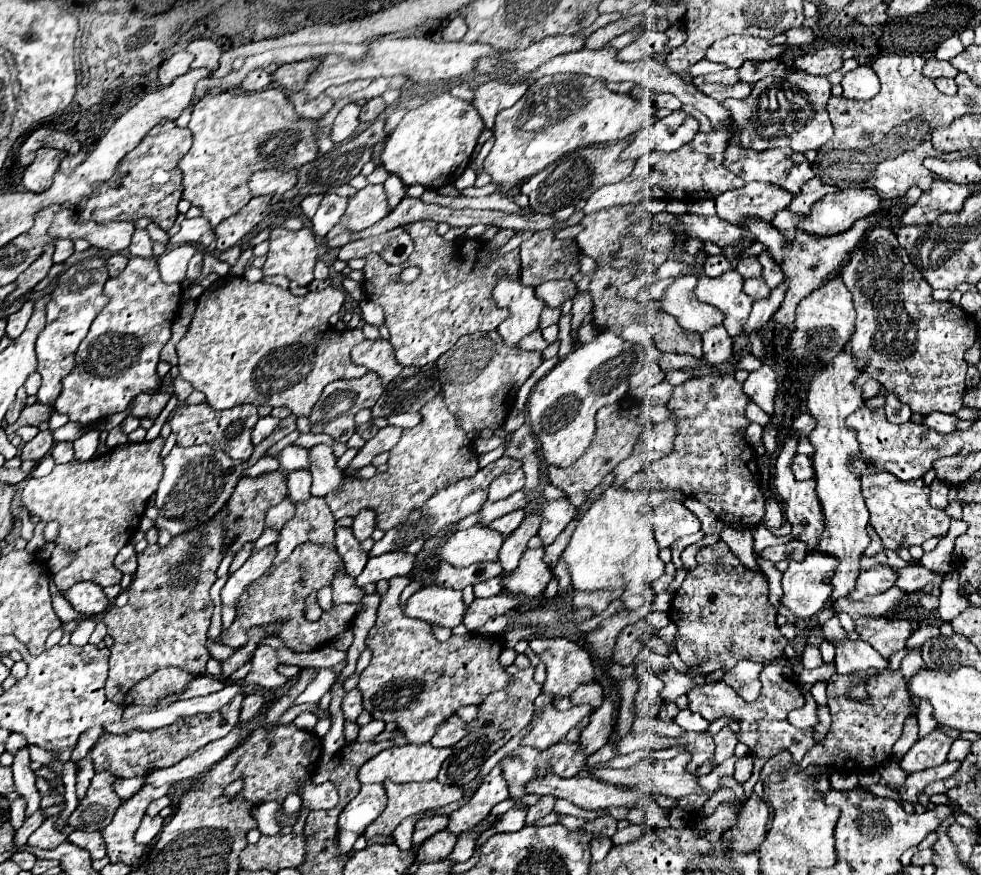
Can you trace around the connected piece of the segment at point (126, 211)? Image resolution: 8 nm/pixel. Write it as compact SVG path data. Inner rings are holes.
M163 119L151 129L141 143L127 153L117 165L113 177L105 183L93 185L93 193L79 213L81 221L109 223L109 221L135 221L139 217L151 217L161 229L169 229L179 215L177 203L181 199L181 179L179 159L191 149L189 129L181 129L171 119Z

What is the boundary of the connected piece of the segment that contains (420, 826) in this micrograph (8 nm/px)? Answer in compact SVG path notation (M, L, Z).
M443 815L419 819L419 821L415 823L415 831L413 831L413 847L419 847L425 839L429 839L429 837L433 837L435 833L443 831L443 829L447 827L447 821L449 821L449 817L443 817Z

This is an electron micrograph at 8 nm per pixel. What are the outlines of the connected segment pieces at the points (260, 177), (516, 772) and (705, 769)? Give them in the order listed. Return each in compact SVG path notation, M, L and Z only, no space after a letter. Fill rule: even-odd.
M275 169L257 171L249 179L249 191L251 195L271 195L271 201L277 203L285 191L295 187L295 183L297 183L295 171L289 173L279 173Z
M555 743L553 747L545 749L545 751L537 751L533 747L517 747L511 755L507 755L503 761L503 769L505 769L505 781L509 783L509 795L511 799L519 801L523 799L525 793L525 785L533 779L541 779L541 777L549 777L549 775L557 775L557 777L575 777L587 763L587 753L579 743Z
M723 727L717 735L715 735L715 753L713 753L713 759L703 763L699 769L697 769L697 775L707 775L711 773L717 765L721 765L725 759L733 757L733 749L737 745L737 735L729 729L729 727Z

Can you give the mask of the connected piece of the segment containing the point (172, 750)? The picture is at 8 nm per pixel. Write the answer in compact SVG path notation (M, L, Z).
M239 693L233 697L233 701L227 707L221 707L215 713L207 715L193 715L185 717L167 729L157 729L157 731L133 731L129 735L107 735L103 733L95 747L91 749L91 757L95 763L95 771L109 769L117 777L137 777L143 775L149 767L171 767L179 763L183 757L193 755L199 747L225 737L237 723L239 723L239 713L241 713L241 703L245 695Z

